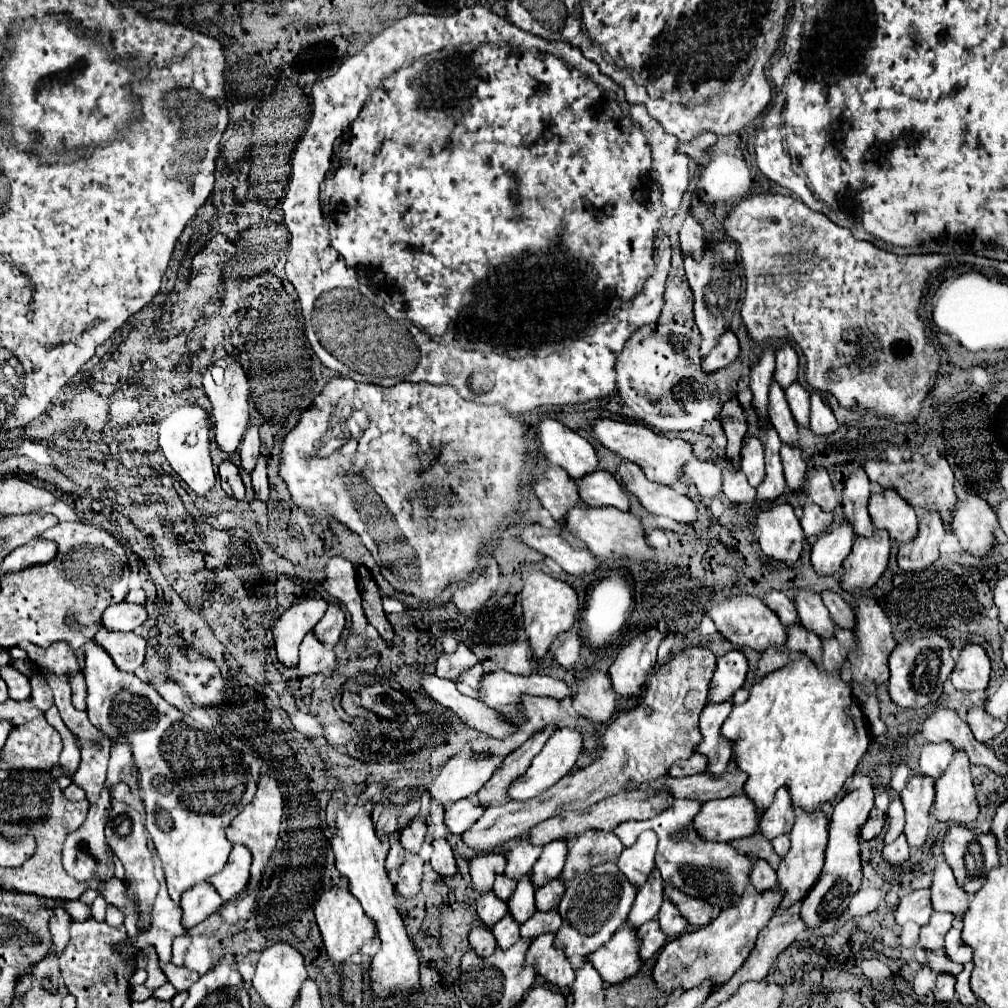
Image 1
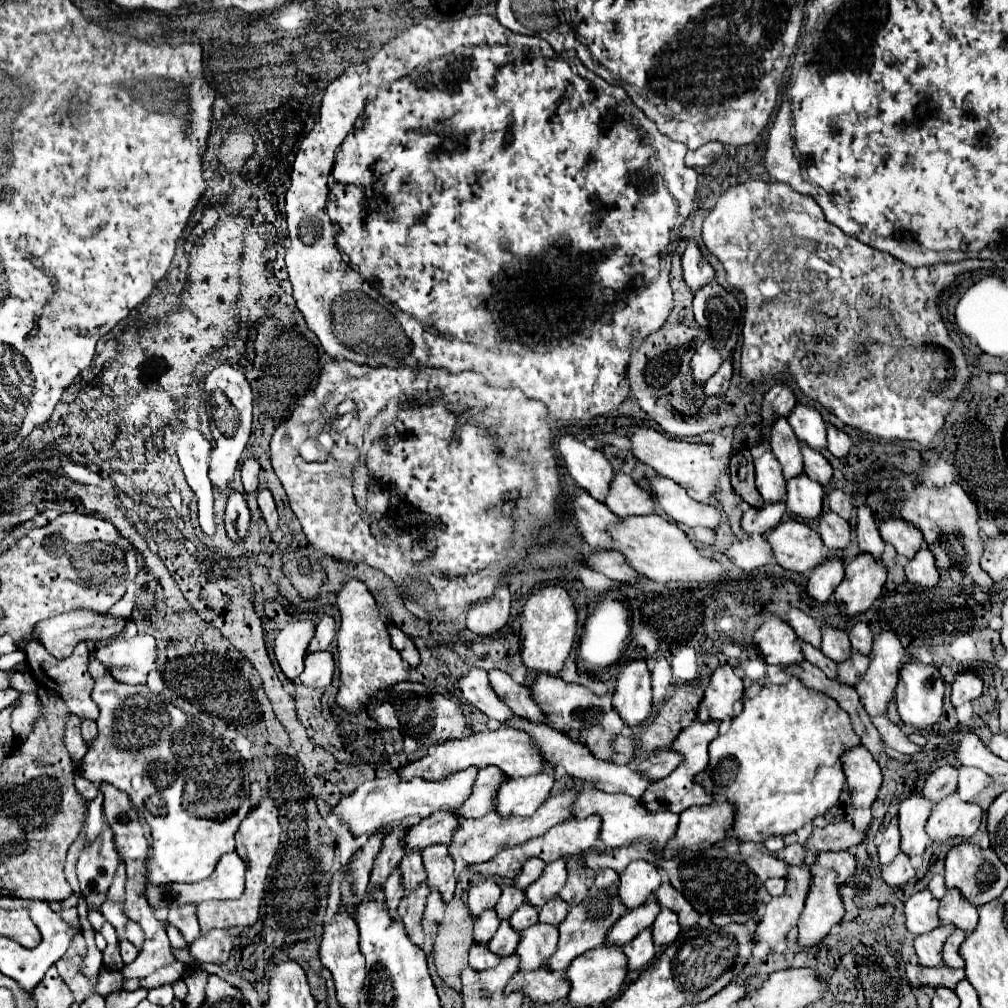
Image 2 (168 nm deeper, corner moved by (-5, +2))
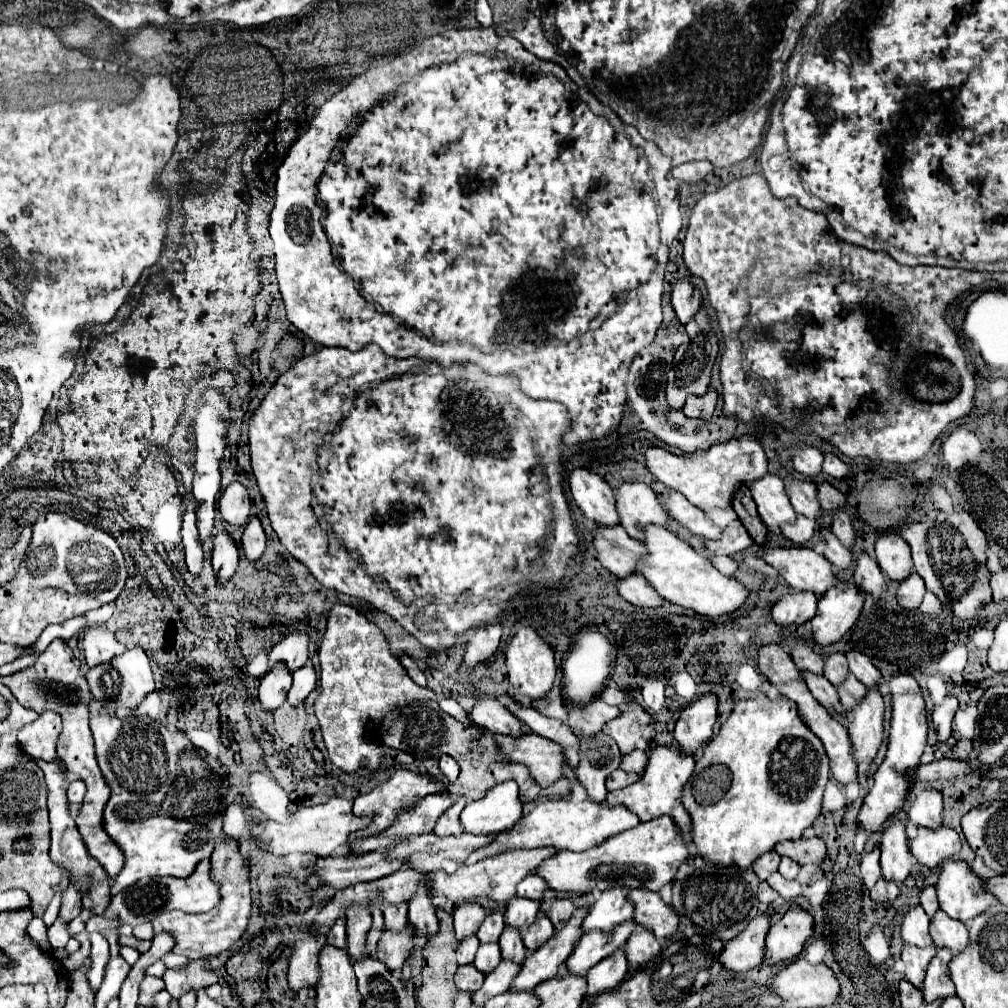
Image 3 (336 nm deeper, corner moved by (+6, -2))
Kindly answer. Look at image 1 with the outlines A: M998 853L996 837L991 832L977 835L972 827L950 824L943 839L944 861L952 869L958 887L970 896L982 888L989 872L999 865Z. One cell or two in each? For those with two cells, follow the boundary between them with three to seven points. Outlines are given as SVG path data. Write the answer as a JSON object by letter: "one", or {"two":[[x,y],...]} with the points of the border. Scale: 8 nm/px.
{"A":"one"}

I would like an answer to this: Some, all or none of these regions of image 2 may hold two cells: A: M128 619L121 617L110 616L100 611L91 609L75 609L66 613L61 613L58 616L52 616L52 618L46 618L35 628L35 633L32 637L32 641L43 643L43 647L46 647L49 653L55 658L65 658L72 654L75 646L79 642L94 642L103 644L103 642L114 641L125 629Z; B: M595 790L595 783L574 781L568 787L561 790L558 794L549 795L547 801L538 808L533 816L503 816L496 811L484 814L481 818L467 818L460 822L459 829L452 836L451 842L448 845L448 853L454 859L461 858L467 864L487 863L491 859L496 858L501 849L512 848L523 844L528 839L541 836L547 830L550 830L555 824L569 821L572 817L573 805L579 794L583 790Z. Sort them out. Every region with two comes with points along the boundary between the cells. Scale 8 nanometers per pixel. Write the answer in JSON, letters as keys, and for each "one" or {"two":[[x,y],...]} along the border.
{"A":"one","B":"one"}

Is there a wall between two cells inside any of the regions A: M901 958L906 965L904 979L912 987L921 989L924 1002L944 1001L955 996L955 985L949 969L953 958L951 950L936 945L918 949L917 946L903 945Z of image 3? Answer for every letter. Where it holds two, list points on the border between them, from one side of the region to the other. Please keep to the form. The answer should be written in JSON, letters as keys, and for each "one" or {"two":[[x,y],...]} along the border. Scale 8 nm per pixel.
{"A":{"two":[[937,948],[929,961],[921,988]]}}

